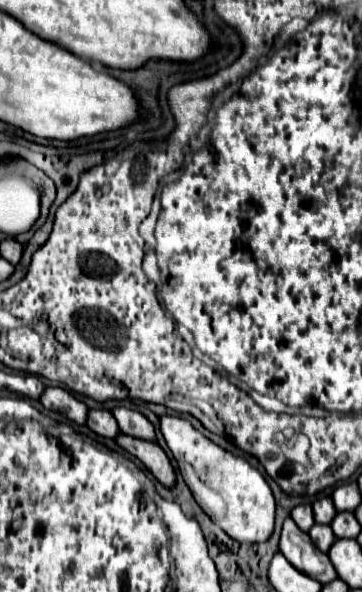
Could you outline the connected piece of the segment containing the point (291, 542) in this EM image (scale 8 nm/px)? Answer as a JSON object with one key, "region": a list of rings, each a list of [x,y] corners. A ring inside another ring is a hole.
{"region":[[[286,517],[284,519],[284,527],[282,527],[282,535],[280,535],[280,551],[300,571],[304,571],[304,565],[302,565],[302,547],[306,543],[310,543],[308,533],[300,531],[298,525],[290,517]]]}

